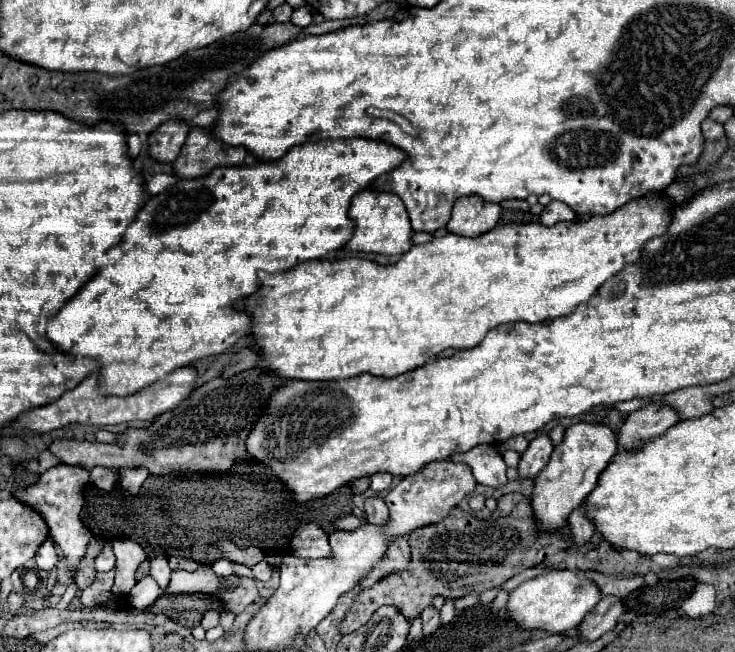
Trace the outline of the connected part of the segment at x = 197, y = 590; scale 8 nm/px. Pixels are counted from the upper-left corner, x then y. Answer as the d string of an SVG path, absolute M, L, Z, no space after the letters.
M200 564L198 570L172 570L166 594L220 594L220 580L208 564Z

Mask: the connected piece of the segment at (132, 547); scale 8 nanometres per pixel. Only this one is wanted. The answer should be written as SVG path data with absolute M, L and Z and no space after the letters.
M114 540L114 554L116 554L116 584L132 584L136 568L146 560L146 552L134 540Z

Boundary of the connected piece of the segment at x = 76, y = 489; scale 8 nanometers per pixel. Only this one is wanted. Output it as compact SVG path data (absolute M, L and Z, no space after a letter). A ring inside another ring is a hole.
M58 464L50 470L46 470L36 484L32 486L24 486L24 488L14 488L14 496L28 504L30 508L38 510L48 528L50 528L50 538L54 540L54 544L58 544L68 560L68 568L74 570L78 560L84 556L86 552L86 544L88 540L92 538L90 530L82 524L80 520L80 510L84 506L84 486L88 484L88 470L84 470L82 466L64 466L64 464ZM82 534L84 534L84 540L82 540Z

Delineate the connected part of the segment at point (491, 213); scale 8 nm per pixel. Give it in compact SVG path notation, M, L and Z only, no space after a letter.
M464 196L454 202L452 218L448 222L448 232L460 236L478 236L492 230L500 220L500 204L484 202L482 198Z

